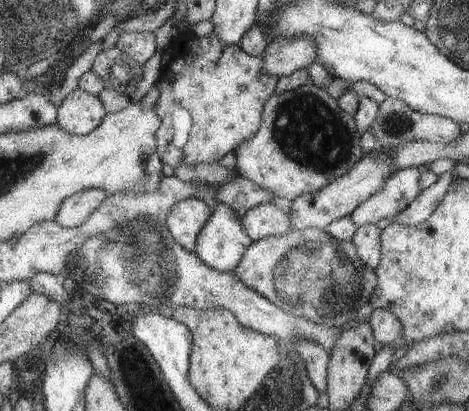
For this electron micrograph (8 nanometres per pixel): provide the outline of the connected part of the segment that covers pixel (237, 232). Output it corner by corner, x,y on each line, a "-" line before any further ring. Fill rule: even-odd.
219,203
212,208
212,216
197,236
193,251
209,268
234,272
252,240
229,205

